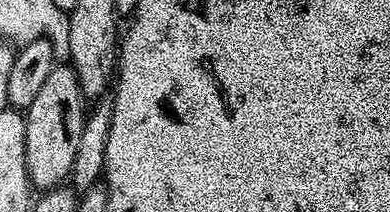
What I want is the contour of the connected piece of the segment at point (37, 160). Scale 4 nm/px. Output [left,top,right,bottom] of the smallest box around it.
[24,65,87,188]

